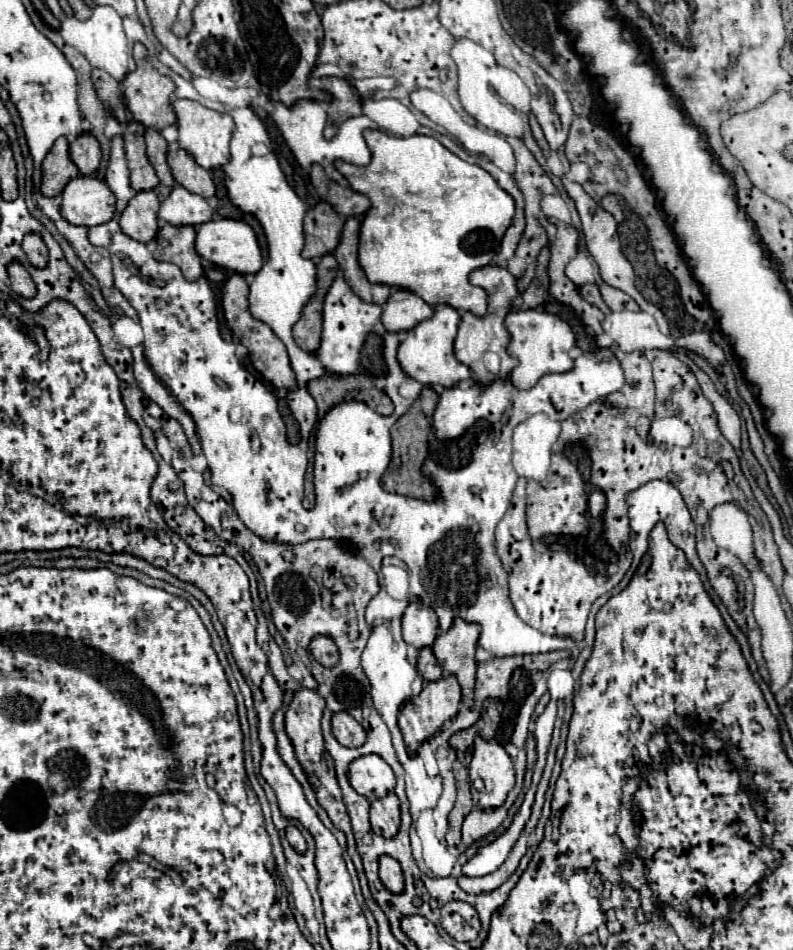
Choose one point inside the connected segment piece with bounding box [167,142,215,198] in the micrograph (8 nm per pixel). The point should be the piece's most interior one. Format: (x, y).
(186, 171)

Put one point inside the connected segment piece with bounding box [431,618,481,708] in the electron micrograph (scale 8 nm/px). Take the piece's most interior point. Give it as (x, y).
(455, 650)

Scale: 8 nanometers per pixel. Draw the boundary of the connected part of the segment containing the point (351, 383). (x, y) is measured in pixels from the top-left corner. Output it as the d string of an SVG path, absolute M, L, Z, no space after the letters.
M367 372L347 376L327 374L309 382L307 388L317 402L319 418L323 418L335 404L341 404L345 400L361 400L383 416L389 416L393 412L391 398L383 390L375 388L375 384L371 382L371 374Z

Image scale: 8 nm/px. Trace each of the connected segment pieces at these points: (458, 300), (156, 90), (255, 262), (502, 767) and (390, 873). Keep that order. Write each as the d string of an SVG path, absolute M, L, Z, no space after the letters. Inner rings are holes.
M365 130L363 136L365 136L365 142L367 142L367 146L369 146L369 150L373 154L371 162L367 166L355 166L355 164L343 164L341 160L337 160L335 168L349 180L349 184L351 184L351 188L355 192L365 194L371 200L371 210L365 214L365 220L361 224L361 236L359 236L359 264L365 270L369 282L373 282L373 284L389 284L389 286L399 286L399 288L411 290L411 292L421 296L431 306L449 304L449 306L453 306L457 310L469 310L469 312L473 312L477 316L485 316L487 314L487 292L483 288L479 288L479 286L473 286L469 282L469 274L475 268L491 264L493 258L497 256L497 250L501 246L501 238L503 238L505 230L509 228L509 224L511 224L511 220L515 216L515 202L513 202L513 198L509 194L505 194L505 190L501 190L497 186L497 182L493 182L493 176L489 172L481 170L475 164L469 164L469 162L461 160L459 156L449 152L439 140L435 140L431 136L415 134L415 136L409 136L409 138L399 138L399 136L385 134L381 130Z
M149 62L139 64L135 72L129 72L123 80L123 96L131 116L145 128L157 128L175 124L175 112L171 96L175 84L171 78L159 74Z
M219 218L219 220L211 220L211 222L201 224L197 230L197 252L205 260L209 260L225 270L239 272L239 274L257 274L263 266L263 256L261 256L255 232L243 220Z
M475 738L473 758L467 766L471 782L483 780L485 792L473 790L473 802L479 808L499 808L509 790L515 786L515 770L511 756L495 740Z
M381 856L379 858L379 876L381 882L385 884L385 888L393 894L401 894L401 890L405 890L405 880L401 874L401 864L389 856Z

